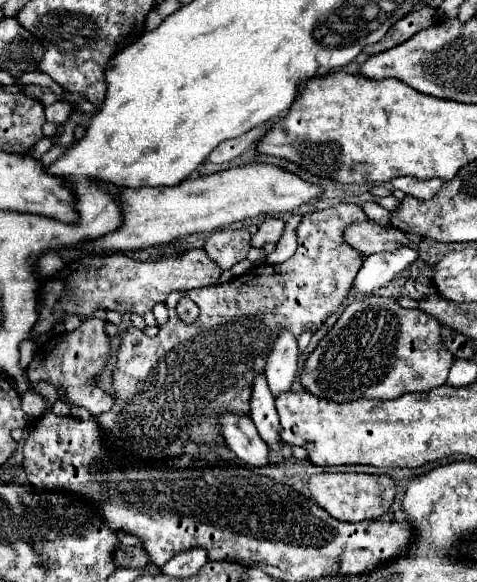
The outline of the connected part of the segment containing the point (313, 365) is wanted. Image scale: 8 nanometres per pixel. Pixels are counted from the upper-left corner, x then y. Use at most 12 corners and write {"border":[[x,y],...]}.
{"border":[[366,296],[300,380],[332,402],[394,400],[446,382],[434,318]]}

